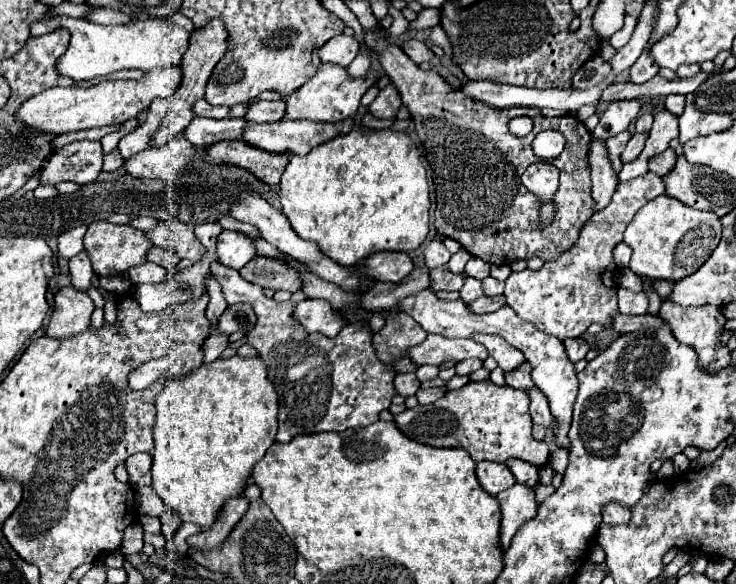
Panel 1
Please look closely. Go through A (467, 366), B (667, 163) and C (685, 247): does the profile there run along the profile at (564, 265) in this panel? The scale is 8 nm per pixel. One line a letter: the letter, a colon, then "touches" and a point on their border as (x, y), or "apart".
A: apart
B: touches (655, 173)
C: touches (637, 212)

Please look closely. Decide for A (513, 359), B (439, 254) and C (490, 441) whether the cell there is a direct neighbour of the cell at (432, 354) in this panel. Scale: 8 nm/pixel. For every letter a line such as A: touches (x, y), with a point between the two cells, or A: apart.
A: touches (480, 344)
B: apart
C: apart

